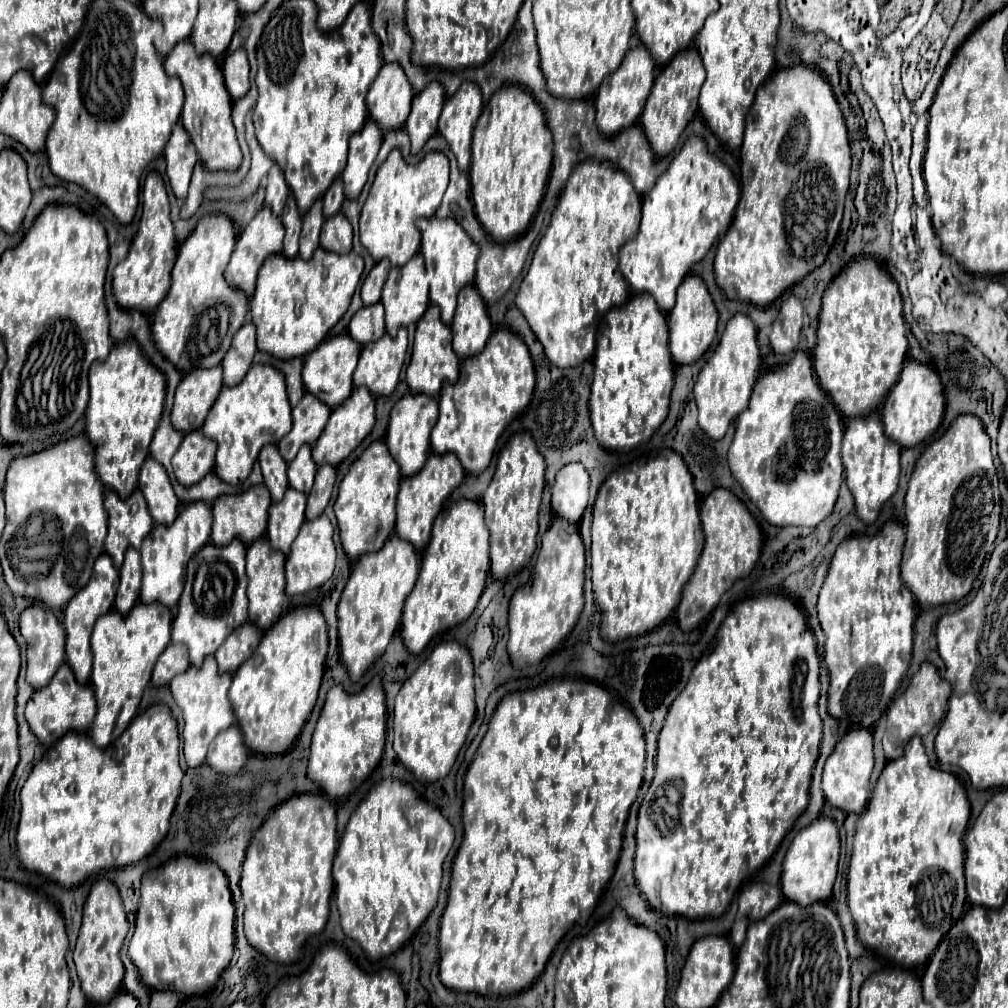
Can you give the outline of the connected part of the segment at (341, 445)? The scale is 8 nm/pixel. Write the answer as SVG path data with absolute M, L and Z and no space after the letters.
M355 387L341 407L335 407L321 437L313 445L313 461L317 465L339 465L373 429L375 425L375 399L367 387Z

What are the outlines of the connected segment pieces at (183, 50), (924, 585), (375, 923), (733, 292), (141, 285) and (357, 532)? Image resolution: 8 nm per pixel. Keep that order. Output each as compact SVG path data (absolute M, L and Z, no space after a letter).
M181 41L165 57L165 71L171 77L179 77L185 89L185 107L181 123L191 135L193 145L207 169L229 169L235 171L241 163L241 149L231 123L231 97L225 89L221 69L211 55L197 55L191 41Z
M959 415L951 423L947 433L937 439L937 443L931 443L917 459L905 495L907 541L901 561L901 579L913 591L921 607L953 603L971 591L985 555L993 551L993 541L999 529L999 515L1001 499L997 487L997 471L989 447L989 435L985 433L979 417Z
M395 777L381 779L361 799L341 835L333 859L333 881L343 933L357 941L367 957L379 959L395 953L427 919L431 909L437 905L437 895L441 887L441 865L451 845L451 823L441 815L435 805L421 799L411 785Z
M793 65L793 67L777 69L757 89L755 101L753 101L753 105L751 105L751 109L747 111L747 117L745 117L745 137L743 137L743 143L741 143L741 199L739 199L739 205L735 209L735 217L733 217L733 223L731 223L729 231L725 233L725 237L717 245L715 265L713 265L717 285L733 299L751 301L755 305L765 307L771 301L775 301L787 287L801 281L805 275L809 275L819 265L823 265L823 261L825 261L825 257L827 257L827 253L833 245L833 239L839 231L839 225L841 225L843 203L845 203L845 195L847 195L847 189L849 189L849 169L851 169L851 151L849 151L849 141L847 141L847 127L845 127L841 109L837 105L837 99L833 95L831 85L827 83L827 79L815 67L807 67L807 65Z
M151 171L143 183L143 215L139 231L129 247L127 257L113 271L113 293L121 307L151 313L165 299L171 287L171 269L177 255L177 239L169 219L169 199L159 173Z
M381 439L373 441L349 467L349 473L343 477L339 485L339 493L333 507L339 523L343 549L351 561L357 561L357 557L363 553L379 551L385 539L393 533L395 499L399 483L401 483L401 471Z

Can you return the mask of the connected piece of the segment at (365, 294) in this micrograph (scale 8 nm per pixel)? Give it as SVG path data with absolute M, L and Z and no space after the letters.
M381 259L373 265L373 269L367 273L363 285L361 285L361 301L363 305L373 305L381 299L381 287L389 273L389 259Z

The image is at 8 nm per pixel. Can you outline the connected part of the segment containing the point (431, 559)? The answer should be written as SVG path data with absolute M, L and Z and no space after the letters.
M459 499L447 503L433 523L431 541L421 559L415 589L405 599L401 637L409 653L417 655L441 631L463 623L475 609L489 575L489 533L481 503Z

